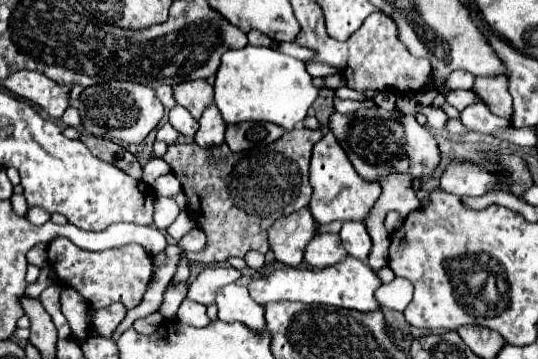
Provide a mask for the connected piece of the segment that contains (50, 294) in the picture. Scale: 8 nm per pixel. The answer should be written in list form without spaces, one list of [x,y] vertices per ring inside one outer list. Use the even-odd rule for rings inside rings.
[[[49,286],[49,290],[43,290],[41,296],[39,296],[43,308],[49,312],[53,324],[57,326],[59,330],[59,338],[73,338],[73,332],[71,332],[71,326],[67,322],[67,318],[63,316],[61,312],[61,306],[59,306],[59,288],[57,286]]]

